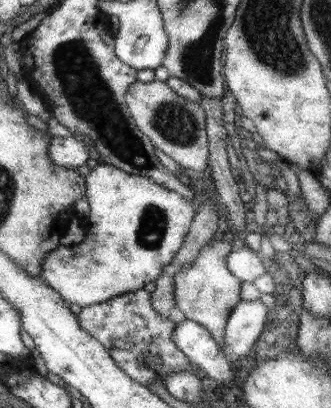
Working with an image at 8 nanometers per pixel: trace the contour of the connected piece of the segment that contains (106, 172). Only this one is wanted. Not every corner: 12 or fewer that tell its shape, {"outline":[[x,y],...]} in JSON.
{"outline":[[109,164],[89,222],[39,274],[79,307],[142,289],[171,262],[192,202]]}

